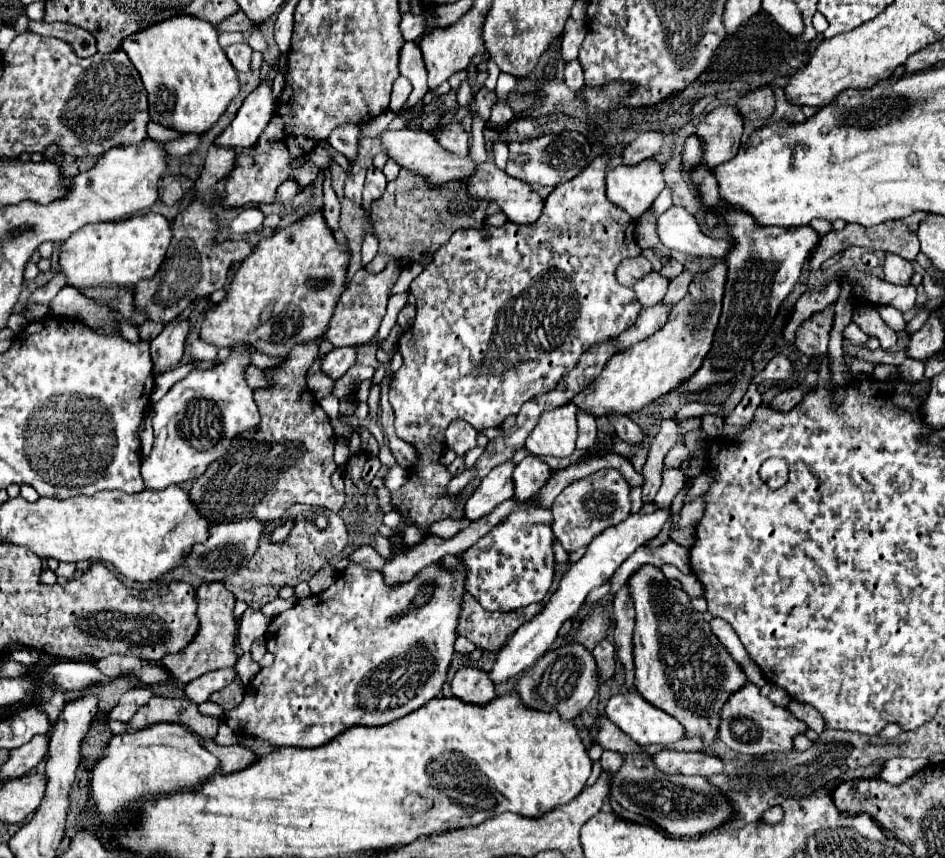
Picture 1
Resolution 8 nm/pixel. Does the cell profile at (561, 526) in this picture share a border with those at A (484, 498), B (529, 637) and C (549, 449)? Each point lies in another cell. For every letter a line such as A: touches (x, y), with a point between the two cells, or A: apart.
A: apart
B: touches (606, 529)
C: apart

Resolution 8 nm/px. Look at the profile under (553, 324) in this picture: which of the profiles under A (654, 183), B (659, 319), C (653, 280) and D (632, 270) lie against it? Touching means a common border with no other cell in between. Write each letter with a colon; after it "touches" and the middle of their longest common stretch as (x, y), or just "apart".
A: touches (615, 204)
B: touches (630, 325)
C: touches (636, 297)
D: touches (615, 271)

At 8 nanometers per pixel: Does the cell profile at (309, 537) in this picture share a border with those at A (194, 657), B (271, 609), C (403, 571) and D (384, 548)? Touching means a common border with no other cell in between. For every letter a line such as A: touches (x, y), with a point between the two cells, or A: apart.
A: touches (229, 590)
B: touches (268, 602)
C: apart
D: apart

